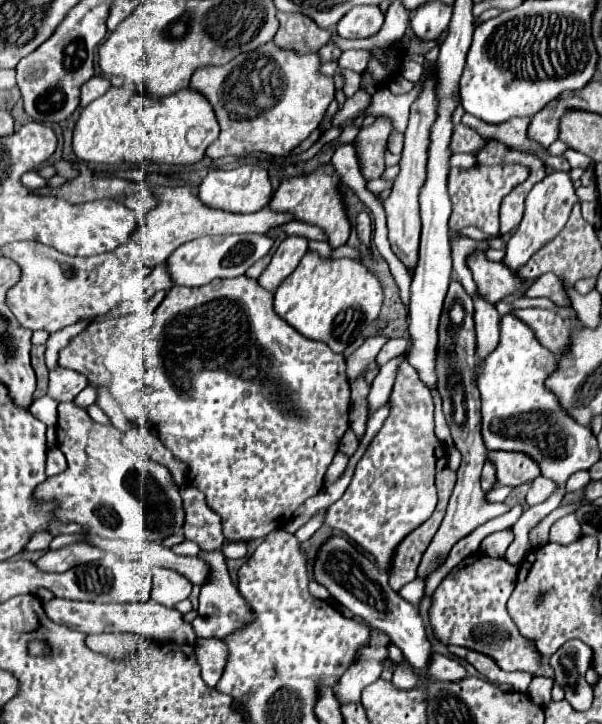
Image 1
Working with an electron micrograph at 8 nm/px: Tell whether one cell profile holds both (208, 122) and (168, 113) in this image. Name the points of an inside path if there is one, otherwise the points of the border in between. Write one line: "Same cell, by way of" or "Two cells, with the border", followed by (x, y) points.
Same cell, by way of (188, 107)

